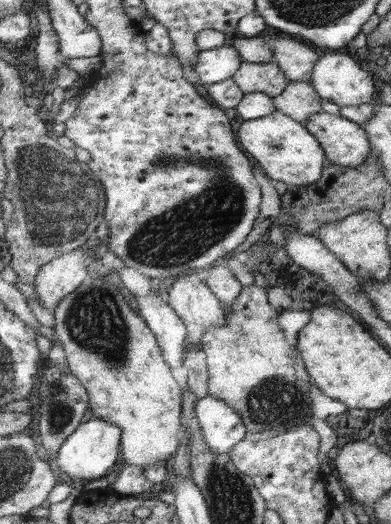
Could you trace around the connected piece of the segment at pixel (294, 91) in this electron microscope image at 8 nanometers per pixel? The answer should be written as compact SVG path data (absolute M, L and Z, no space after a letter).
M290 81L284 93L275 97L274 101L278 111L306 125L308 117L322 112L322 98L311 81Z

